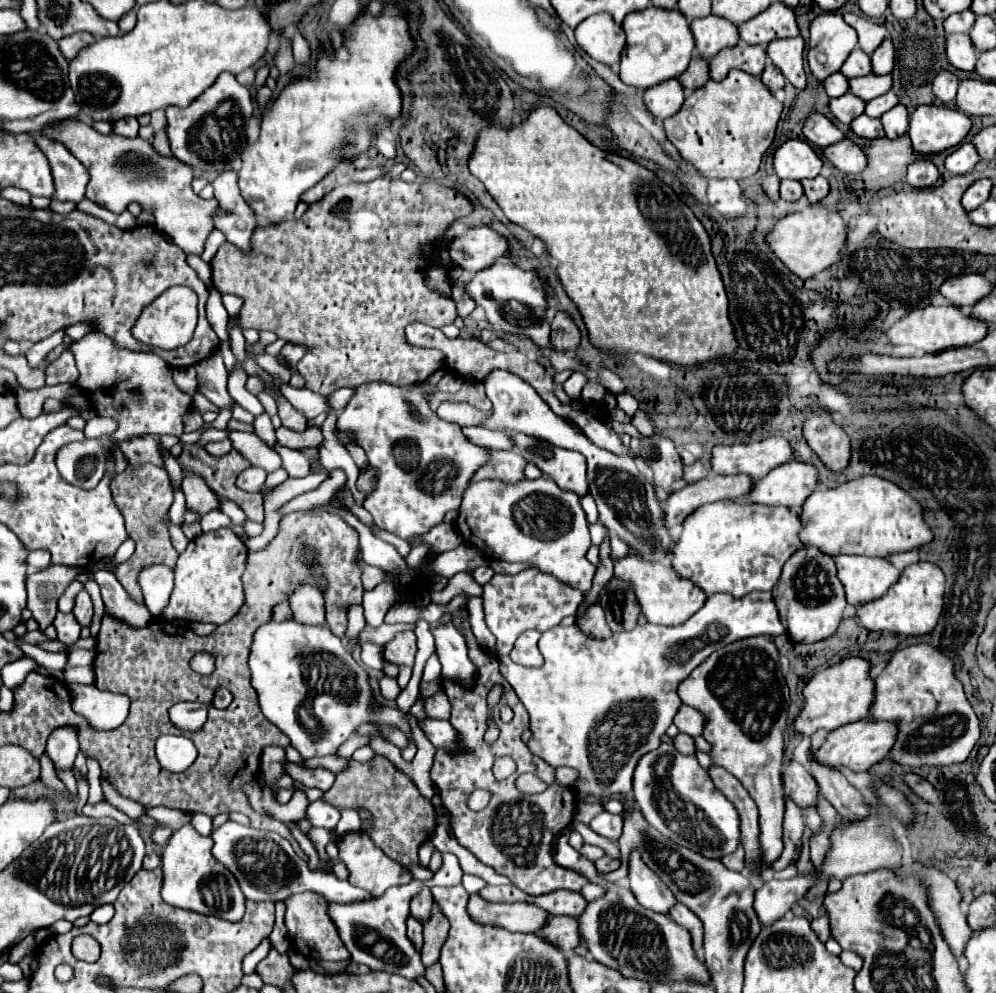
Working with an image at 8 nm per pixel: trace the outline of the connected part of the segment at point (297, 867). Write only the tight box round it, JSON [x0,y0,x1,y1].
[212,822,372,902]

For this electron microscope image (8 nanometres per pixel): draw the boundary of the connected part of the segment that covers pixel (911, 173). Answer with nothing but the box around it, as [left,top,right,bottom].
[906,160,940,188]

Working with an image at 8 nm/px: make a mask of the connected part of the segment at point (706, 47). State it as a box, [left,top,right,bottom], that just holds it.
[690,16,738,60]

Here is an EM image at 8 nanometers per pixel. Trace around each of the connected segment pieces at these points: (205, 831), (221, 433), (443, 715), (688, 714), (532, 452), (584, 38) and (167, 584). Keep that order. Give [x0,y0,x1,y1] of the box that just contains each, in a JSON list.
[[191,813,212,836],[198,428,228,446],[426,690,450,720],[674,706,706,736],[512,432,588,498],[576,14,626,66],[140,566,174,618]]

